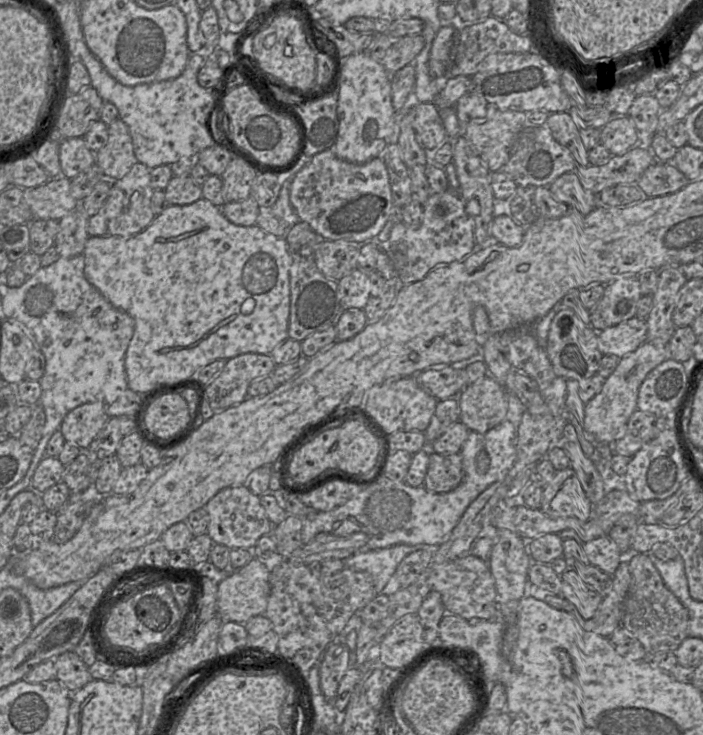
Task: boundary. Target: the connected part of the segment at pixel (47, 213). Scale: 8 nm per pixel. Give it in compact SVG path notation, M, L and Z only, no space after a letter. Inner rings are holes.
M59 176L50 178L35 188L24 188L25 201L37 219L60 220L79 208L79 201L72 195L70 179Z

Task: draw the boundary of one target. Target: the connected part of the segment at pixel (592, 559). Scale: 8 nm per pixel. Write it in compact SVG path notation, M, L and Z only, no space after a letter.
M608 536L599 537L582 544L587 563L599 568L612 576L620 563L624 561L624 554L614 540Z

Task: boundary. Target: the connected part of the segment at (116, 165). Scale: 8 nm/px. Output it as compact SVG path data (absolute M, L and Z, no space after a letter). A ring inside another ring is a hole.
M120 119L108 124L108 140L95 152L95 164L107 179L124 177L137 162L128 126Z

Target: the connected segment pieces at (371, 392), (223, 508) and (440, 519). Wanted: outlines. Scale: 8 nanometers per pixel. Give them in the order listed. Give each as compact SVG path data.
M415 376L388 380L366 391L363 407L389 434L396 431L424 432L435 412L438 400L423 390Z
M245 486L228 487L218 492L205 506L209 516L207 535L214 544L229 549L252 549L264 535L271 534L273 524L260 503L260 496Z
M504 420L484 433L471 431L459 454L463 461L463 480L455 490L435 493L423 486L411 487L404 482L383 477L377 483L363 487L359 493L339 507L328 511L318 511L307 517L300 517L303 519L302 545L310 543L320 533L337 536L355 533L367 534L370 537L367 544L358 553L343 560L345 562L344 569L348 568L369 574L376 590L376 596L381 594L400 562L408 554L421 547L437 547L444 543L458 525L468 506L490 485L497 481L504 481L516 459L515 425L511 421Z

